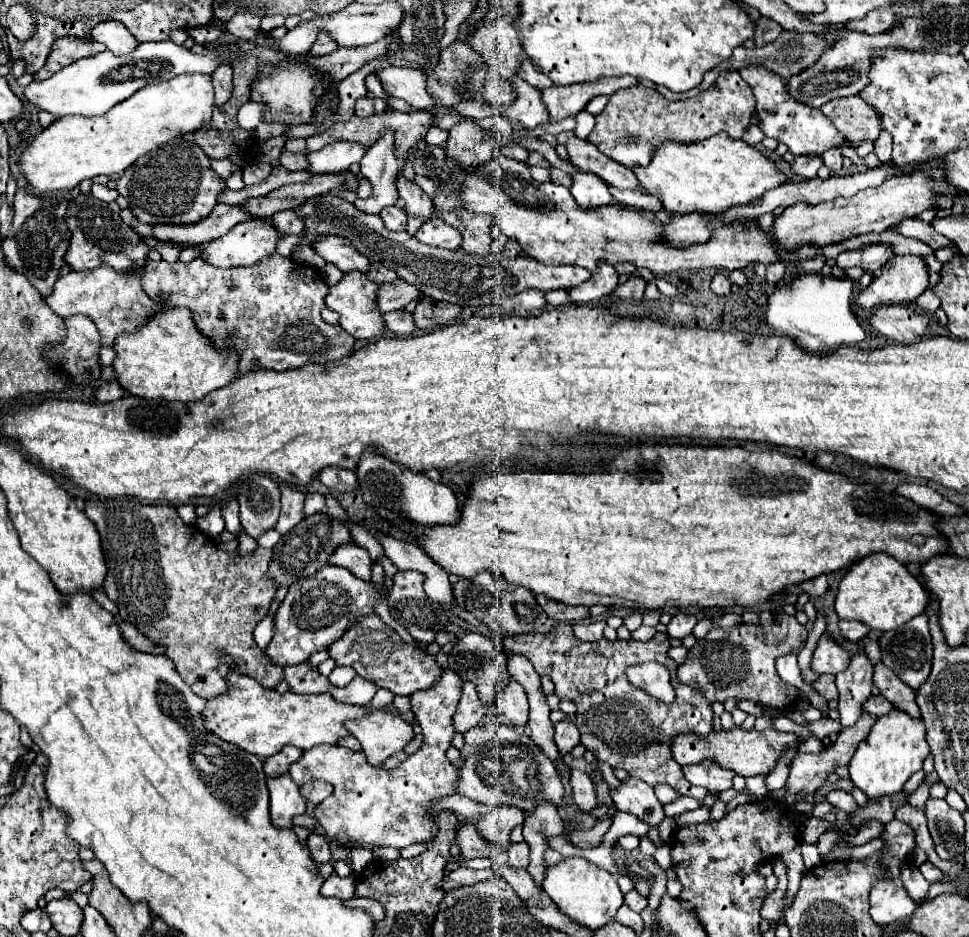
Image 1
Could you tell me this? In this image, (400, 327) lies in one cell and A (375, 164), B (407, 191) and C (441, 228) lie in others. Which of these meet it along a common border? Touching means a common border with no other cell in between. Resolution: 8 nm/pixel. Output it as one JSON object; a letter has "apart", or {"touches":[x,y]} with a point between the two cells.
{"A":"apart","B":"apart","C":"apart"}

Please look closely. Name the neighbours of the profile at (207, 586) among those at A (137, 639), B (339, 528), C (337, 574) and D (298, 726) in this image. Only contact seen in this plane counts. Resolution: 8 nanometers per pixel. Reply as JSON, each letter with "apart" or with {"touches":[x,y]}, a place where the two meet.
{"A":{"touches":[144,634]},"B":{"touches":[267,567]},"C":{"touches":[273,661]},"D":{"touches":[241,674]}}

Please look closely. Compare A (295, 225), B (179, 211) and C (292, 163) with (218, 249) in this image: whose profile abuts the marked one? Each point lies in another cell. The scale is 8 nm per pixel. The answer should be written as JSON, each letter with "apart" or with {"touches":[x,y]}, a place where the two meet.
{"A":{"touches":[275,227]},"B":"apart","C":"apart"}

